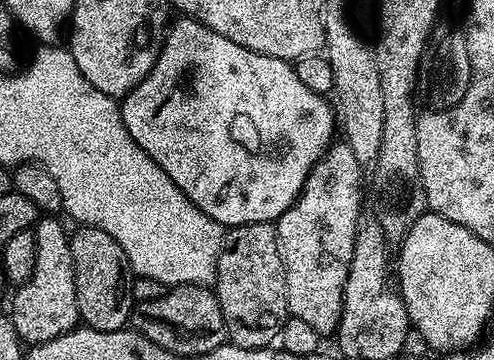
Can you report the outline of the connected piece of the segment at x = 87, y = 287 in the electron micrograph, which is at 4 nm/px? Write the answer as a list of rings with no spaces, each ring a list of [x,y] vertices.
[[[79,227],[70,234],[73,271],[79,320],[88,329],[97,331],[117,331],[128,324],[131,317],[131,280],[133,274],[127,263],[125,251],[100,229]]]

